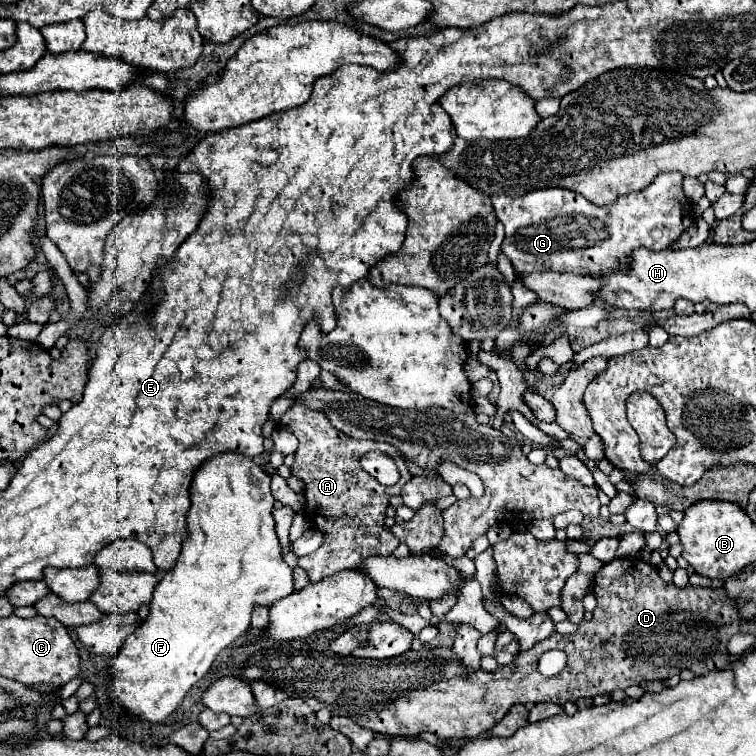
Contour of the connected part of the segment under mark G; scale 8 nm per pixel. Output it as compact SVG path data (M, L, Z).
M677 172L659 174L647 188L621 196L615 200L615 204L607 206L595 206L585 196L579 196L565 188L541 188L527 192L527 196L493 196L491 200L497 218L505 224L505 240L501 244L501 250L511 260L513 268L521 274L541 270L573 272L581 276L607 276L613 272L627 272L633 250L649 248L659 252L677 240L695 220L691 202L683 194L683 176Z

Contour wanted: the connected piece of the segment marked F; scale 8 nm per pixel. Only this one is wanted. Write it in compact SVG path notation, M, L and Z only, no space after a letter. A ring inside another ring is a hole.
M219 454L211 460L207 460L197 472L195 472L195 478L193 478L193 484L191 484L191 510L187 514L187 530L189 530L189 536L185 538L183 542L183 552L175 564L173 570L165 572L165 576L161 578L161 582L157 584L155 592L153 592L153 600L151 600L151 610L149 610L149 616L147 620L127 638L127 644L123 646L123 650L119 652L117 660L115 660L115 680L113 680L113 686L111 686L111 692L113 692L113 698L117 702L121 702L121 706L125 708L127 714L131 716L139 716L143 720L149 720L149 722L163 722L179 704L181 700L185 698L185 694L193 688L193 684L197 684L211 668L211 664L215 662L217 654L227 648L233 640L237 640L241 634L247 632L249 628L249 622L251 622L251 610L255 604L263 604L263 606L271 606L273 602L289 596L293 592L293 570L283 562L283 554L281 554L281 546L279 546L279 540L277 540L277 534L275 534L275 520L273 520L273 496L271 496L271 490L269 490L269 482L271 478L263 472L263 468L259 464L255 464L251 458L247 456L241 456L241 454Z

